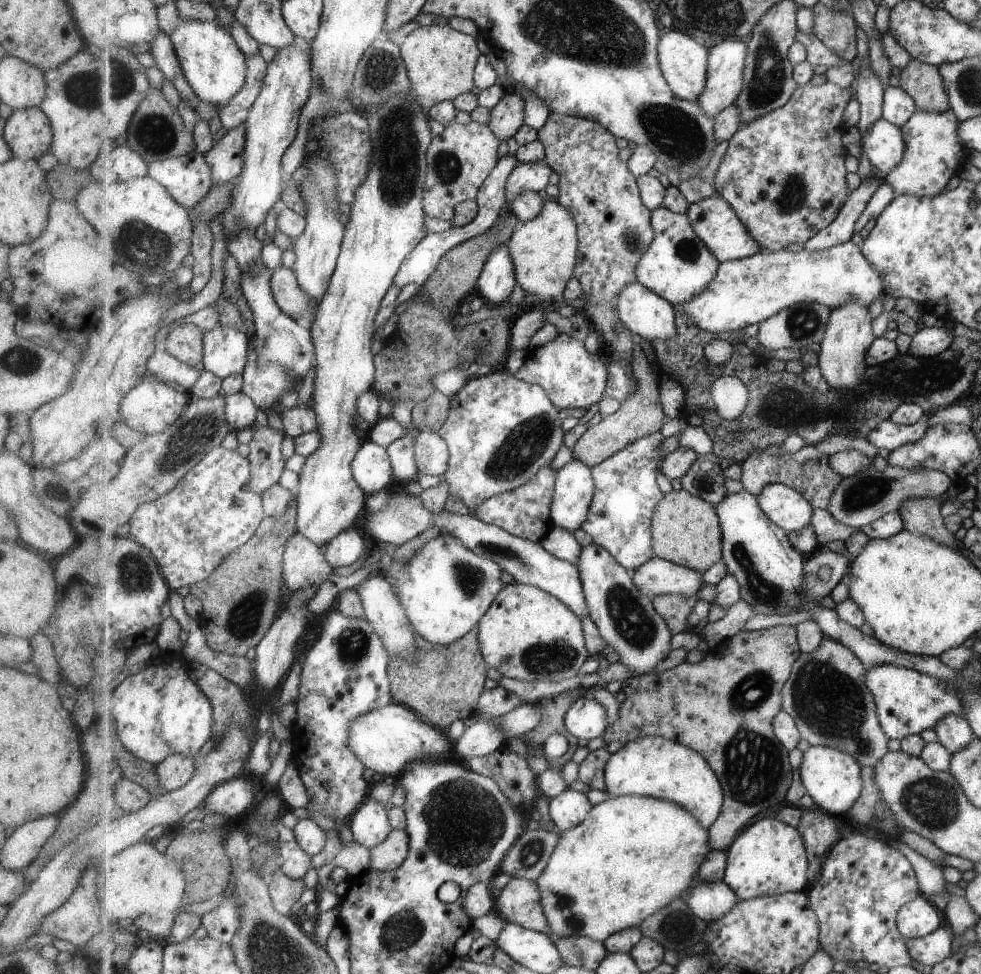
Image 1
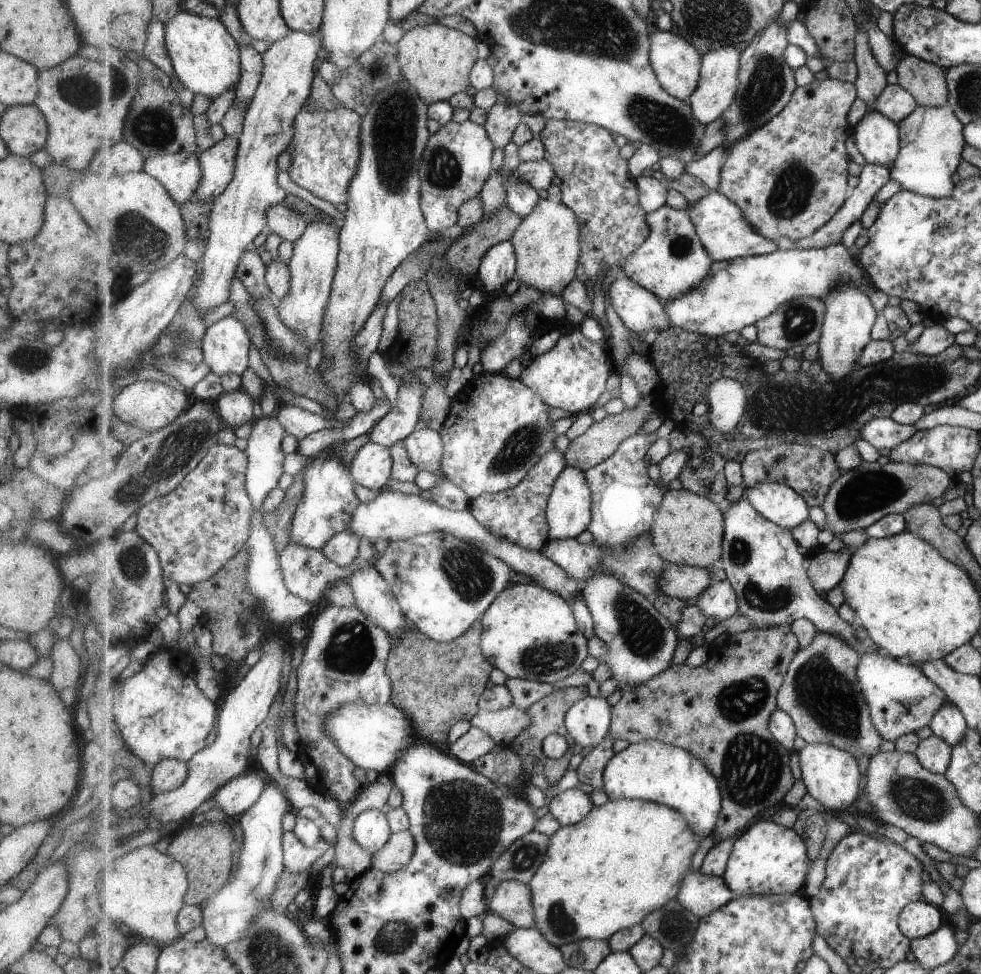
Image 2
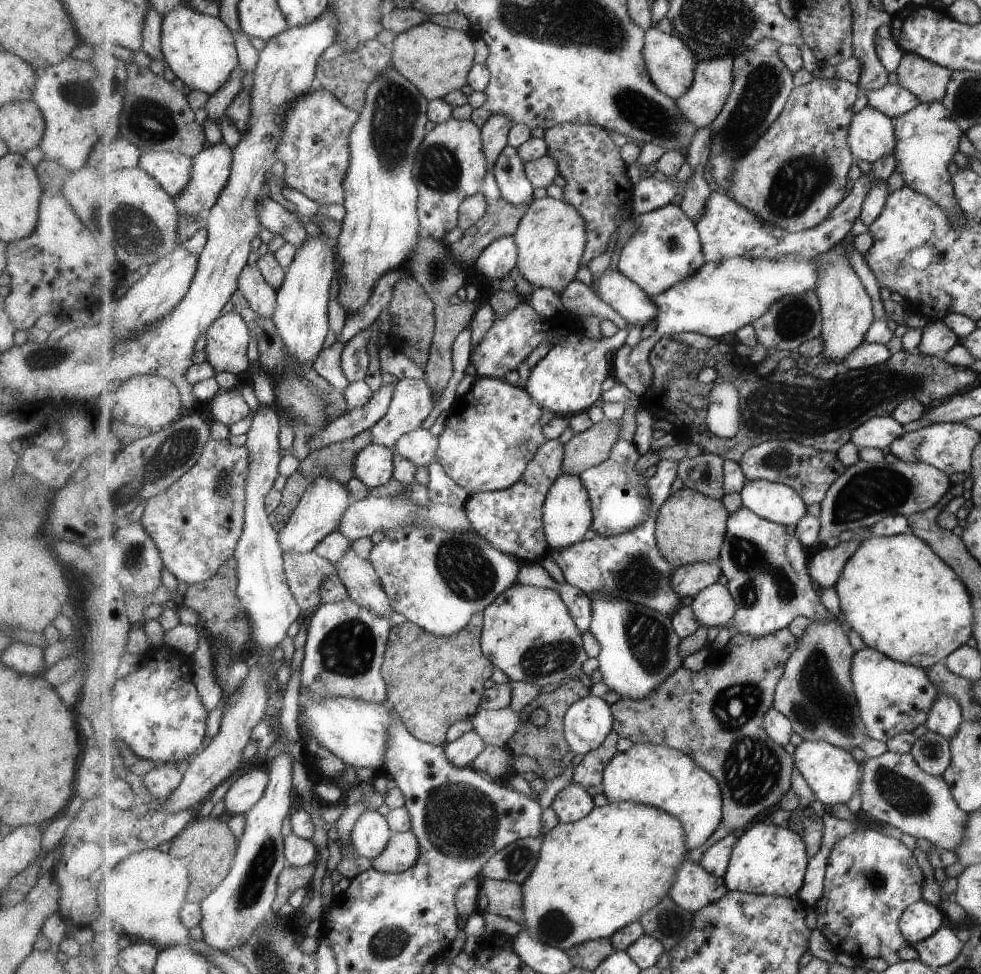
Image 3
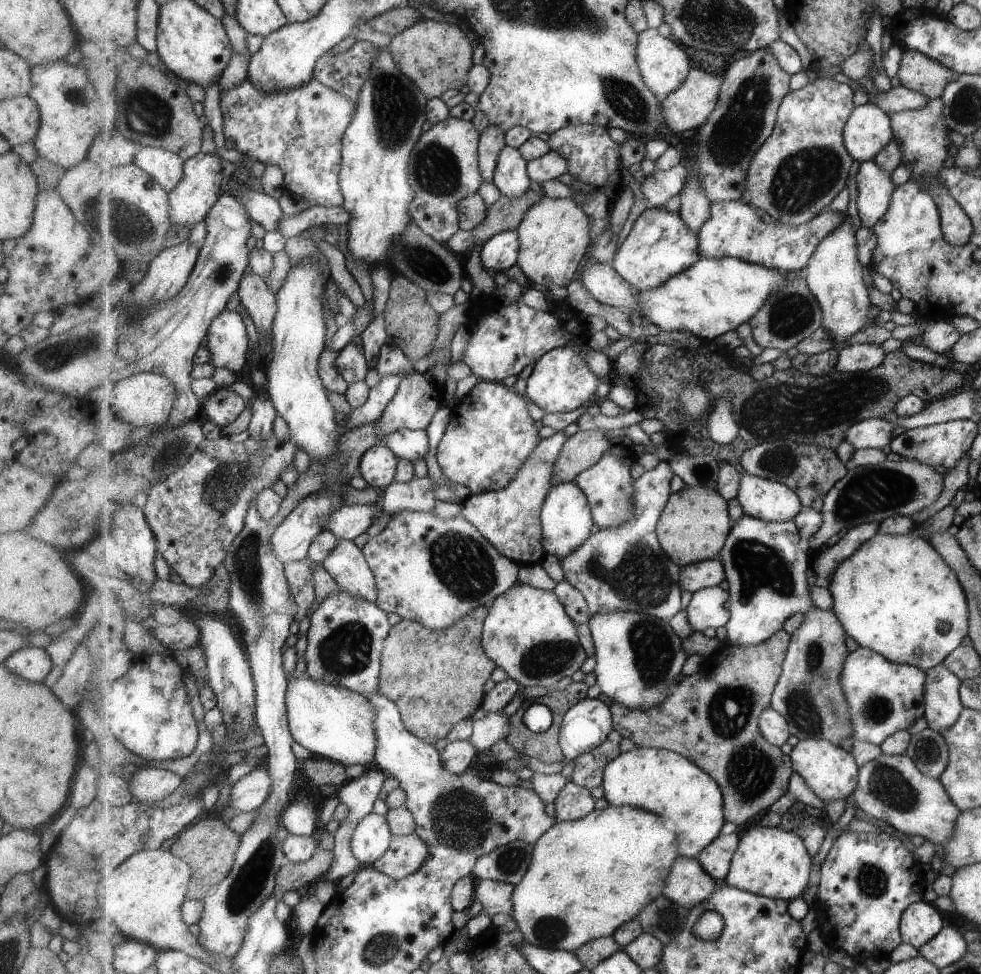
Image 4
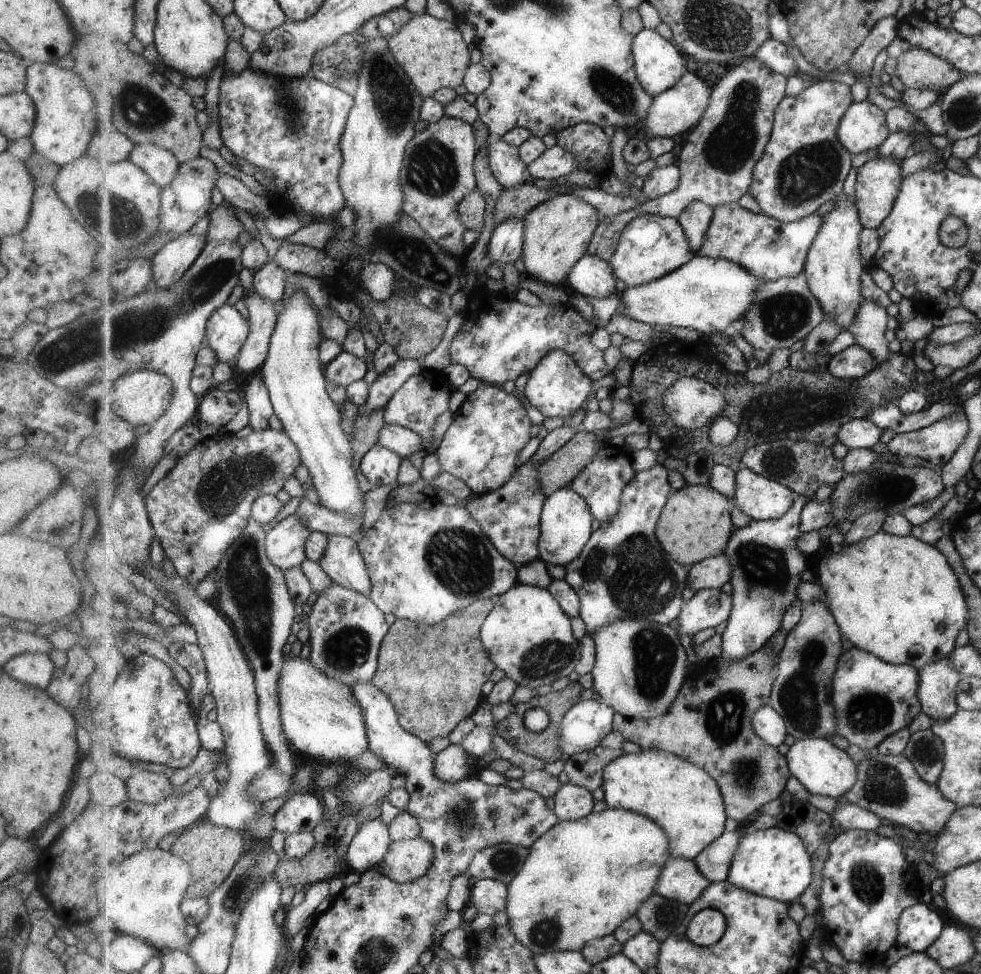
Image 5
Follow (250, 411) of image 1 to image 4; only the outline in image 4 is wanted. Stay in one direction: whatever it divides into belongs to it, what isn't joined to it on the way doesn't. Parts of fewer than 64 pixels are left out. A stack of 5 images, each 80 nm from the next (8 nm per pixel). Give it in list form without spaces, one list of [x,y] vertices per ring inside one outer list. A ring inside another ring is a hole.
[[[223,387],[218,388],[203,401],[204,414],[220,427],[235,422],[245,412],[245,408],[250,408],[245,398]]]

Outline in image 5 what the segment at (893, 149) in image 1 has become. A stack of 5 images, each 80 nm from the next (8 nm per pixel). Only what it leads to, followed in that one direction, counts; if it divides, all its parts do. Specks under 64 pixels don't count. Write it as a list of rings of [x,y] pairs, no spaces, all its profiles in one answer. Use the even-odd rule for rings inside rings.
[[[867,100],[854,102],[841,118],[838,137],[853,154],[879,148],[891,136],[886,113]]]

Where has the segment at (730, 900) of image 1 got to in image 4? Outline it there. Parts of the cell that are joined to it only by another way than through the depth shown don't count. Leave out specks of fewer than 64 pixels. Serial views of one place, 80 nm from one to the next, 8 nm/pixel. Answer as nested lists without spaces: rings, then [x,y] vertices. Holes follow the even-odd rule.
[[[679,856],[673,865],[663,894],[691,910],[707,901],[719,886],[721,882],[704,869],[698,858]]]

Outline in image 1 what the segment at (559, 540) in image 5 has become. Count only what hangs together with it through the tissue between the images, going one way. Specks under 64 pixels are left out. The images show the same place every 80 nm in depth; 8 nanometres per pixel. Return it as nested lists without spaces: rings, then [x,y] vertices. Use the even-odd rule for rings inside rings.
[[[573,458],[557,473],[556,489],[551,509],[551,522],[555,527],[570,530],[582,528],[588,520],[589,507],[596,493],[592,467]]]

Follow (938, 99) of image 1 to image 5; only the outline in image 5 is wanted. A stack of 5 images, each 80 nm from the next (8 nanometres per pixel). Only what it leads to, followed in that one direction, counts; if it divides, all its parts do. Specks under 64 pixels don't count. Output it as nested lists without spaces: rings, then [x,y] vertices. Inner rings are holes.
[[[910,46],[897,60],[897,76],[906,89],[931,89],[941,95],[949,85],[965,76],[945,59],[920,48]]]

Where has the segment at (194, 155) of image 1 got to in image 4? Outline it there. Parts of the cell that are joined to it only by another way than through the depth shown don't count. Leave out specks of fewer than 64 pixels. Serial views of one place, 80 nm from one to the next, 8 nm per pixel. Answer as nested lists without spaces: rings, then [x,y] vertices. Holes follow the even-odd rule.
[[[143,147],[134,160],[137,166],[152,174],[169,193],[178,187],[184,177],[186,162],[176,152],[157,147]]]

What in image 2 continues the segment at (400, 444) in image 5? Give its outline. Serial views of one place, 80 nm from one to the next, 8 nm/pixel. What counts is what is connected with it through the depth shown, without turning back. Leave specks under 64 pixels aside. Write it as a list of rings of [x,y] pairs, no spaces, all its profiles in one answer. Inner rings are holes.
[[[426,427],[412,432],[404,443],[415,466],[419,470],[435,474],[444,460],[444,438],[440,431]]]

